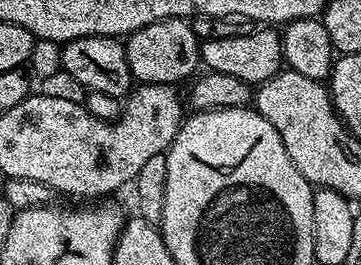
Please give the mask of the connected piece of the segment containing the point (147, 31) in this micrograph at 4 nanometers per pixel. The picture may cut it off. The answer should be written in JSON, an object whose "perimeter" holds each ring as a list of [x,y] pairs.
{"perimeter":[[[167,17],[128,34],[124,49],[129,71],[139,84],[179,86],[180,81],[187,82],[201,68],[201,44],[185,18]]]}

